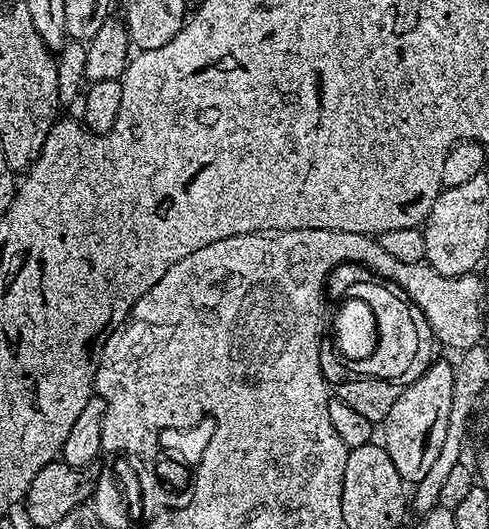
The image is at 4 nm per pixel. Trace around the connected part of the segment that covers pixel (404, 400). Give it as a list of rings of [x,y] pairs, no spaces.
[[[450,361],[432,362],[407,389],[399,392],[386,420],[381,422],[381,444],[388,451],[388,459],[392,459],[396,471],[400,471],[403,482],[417,483],[424,479],[439,458],[451,414],[453,375],[454,365]]]

